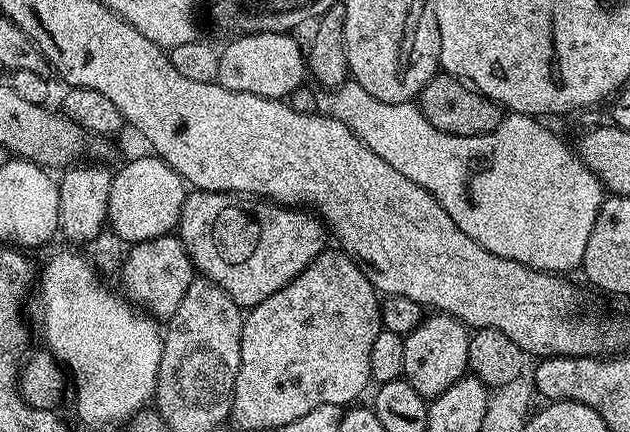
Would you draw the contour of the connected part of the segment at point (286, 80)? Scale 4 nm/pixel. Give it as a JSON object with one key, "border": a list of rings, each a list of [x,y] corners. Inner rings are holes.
{"border":[[[256,32],[230,39],[233,41],[220,49],[216,83],[243,94],[259,94],[272,100],[288,98],[307,80],[307,58],[295,37],[287,32]]]}

